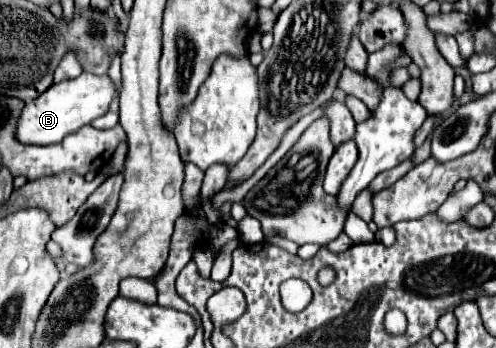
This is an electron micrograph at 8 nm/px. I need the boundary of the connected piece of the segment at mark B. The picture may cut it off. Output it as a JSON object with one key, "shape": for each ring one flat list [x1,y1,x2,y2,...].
{"shape":[[82,73,76,79,54,83,48,91,44,91,34,101,26,103,20,123,16,129,16,137,28,145,48,145,60,143,66,135,76,133,80,127,90,125,96,117,102,117,110,111,110,103,116,99,116,85,108,75,92,75]]}

